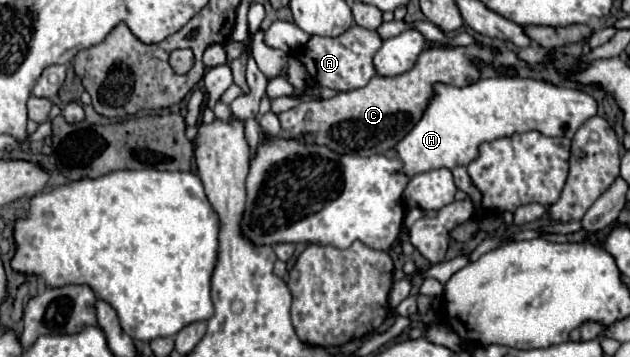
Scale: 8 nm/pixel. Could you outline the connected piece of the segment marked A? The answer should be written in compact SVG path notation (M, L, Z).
M353 25L339 37L311 37L305 47L301 47L301 61L307 67L309 75L323 87L337 91L353 91L365 87L375 75L373 55L381 47L381 39L377 31L369 31L365 27Z

